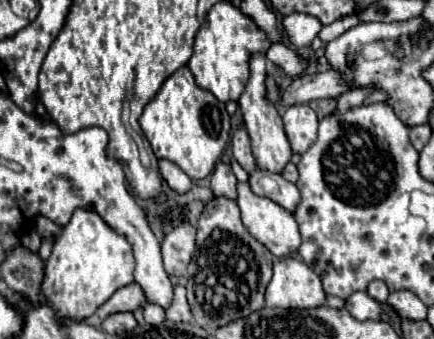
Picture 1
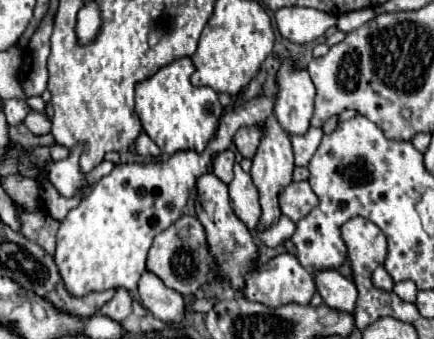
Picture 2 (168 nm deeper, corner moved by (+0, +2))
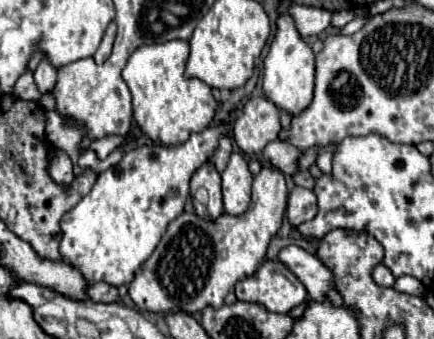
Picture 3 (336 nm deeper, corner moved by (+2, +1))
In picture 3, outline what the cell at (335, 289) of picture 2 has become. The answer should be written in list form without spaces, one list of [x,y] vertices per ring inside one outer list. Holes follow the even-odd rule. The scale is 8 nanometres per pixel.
[[[289,245],[279,251],[279,261],[287,265],[289,271],[295,273],[295,277],[305,285],[311,299],[315,301],[329,299],[333,305],[343,303],[339,291],[333,287],[331,271],[315,255],[307,253],[297,245]]]

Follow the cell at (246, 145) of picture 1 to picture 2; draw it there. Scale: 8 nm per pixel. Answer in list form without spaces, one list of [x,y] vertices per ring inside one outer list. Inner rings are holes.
[[[251,126],[251,128],[237,130],[237,134],[233,138],[233,144],[243,158],[253,158],[255,150],[259,146],[259,140],[261,140],[261,130],[257,126]]]

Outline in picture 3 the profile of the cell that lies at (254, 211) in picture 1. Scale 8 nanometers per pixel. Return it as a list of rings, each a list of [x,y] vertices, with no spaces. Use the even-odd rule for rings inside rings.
[[[233,153],[221,177],[223,177],[225,213],[243,215],[251,201],[251,183],[253,183],[253,175],[247,167],[245,157],[241,153]]]

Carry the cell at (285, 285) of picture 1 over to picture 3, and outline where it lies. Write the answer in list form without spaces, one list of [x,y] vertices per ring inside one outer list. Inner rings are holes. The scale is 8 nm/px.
[[[275,259],[263,261],[253,277],[239,281],[235,285],[235,295],[239,301],[259,303],[271,313],[287,313],[305,301],[307,289],[281,261]]]

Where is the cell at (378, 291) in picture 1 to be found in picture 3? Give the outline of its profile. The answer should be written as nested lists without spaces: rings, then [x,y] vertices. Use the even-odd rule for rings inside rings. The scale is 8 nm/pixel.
[[[377,265],[377,267],[373,269],[373,279],[375,279],[375,283],[381,285],[381,287],[393,287],[393,283],[395,283],[393,273],[391,273],[385,265]]]

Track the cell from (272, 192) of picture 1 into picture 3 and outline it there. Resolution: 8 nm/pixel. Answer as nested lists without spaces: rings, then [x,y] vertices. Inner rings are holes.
[[[295,187],[289,195],[289,207],[287,207],[287,219],[293,227],[299,227],[305,221],[311,221],[317,215],[317,197],[313,191]]]

